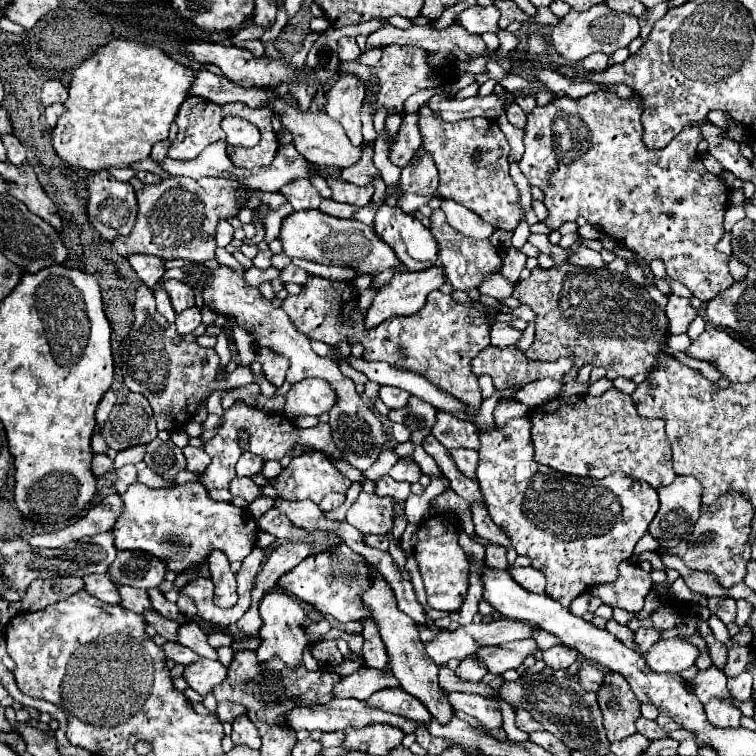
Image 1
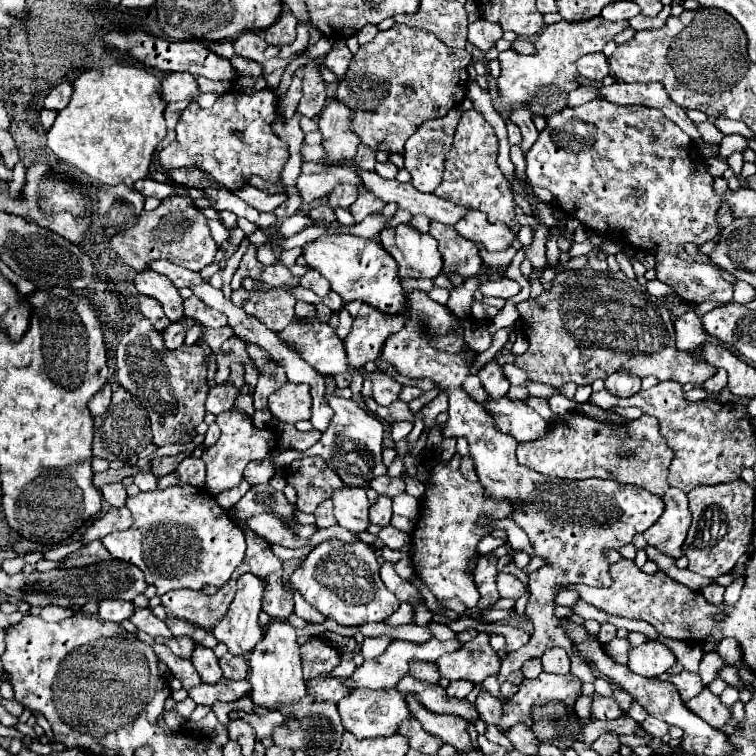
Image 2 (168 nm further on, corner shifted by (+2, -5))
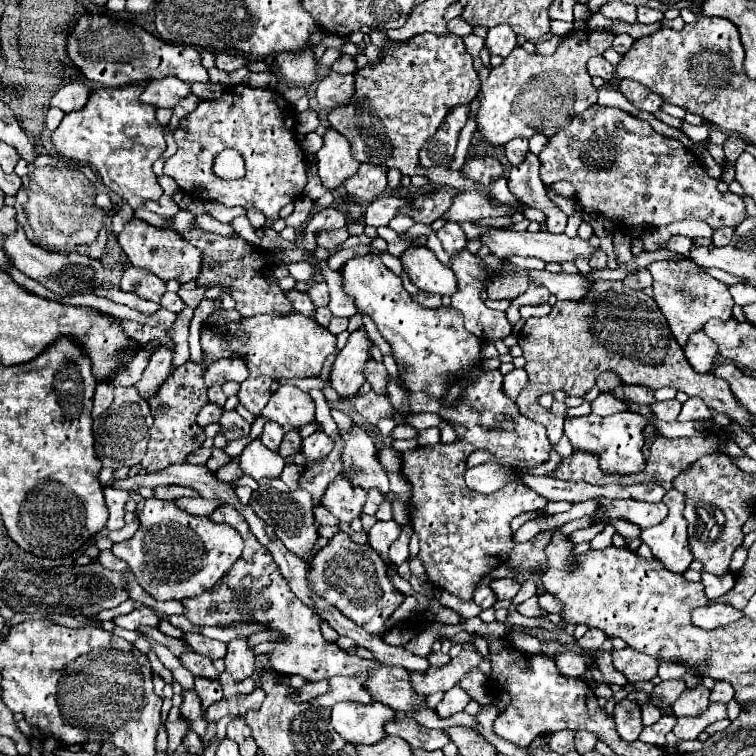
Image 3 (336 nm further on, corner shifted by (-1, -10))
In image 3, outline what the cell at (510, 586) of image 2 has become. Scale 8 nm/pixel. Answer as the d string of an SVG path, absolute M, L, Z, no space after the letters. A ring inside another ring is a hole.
M511 577L491 579L489 587L493 589L493 593L497 595L499 601L511 601L517 595L517 591L521 589L521 585L517 583L517 579L511 579Z

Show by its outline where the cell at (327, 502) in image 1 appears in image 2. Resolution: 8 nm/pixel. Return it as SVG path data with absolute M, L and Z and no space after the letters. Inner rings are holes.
M330 498L324 500L324 502L316 508L314 516L316 516L316 526L318 526L318 528L328 528L328 526L334 526L334 524L336 524L336 518L334 518L332 510L334 510L334 504L332 504Z

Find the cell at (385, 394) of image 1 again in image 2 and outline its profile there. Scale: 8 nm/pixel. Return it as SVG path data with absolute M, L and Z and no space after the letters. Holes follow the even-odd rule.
M374 374L372 378L372 396L380 406L390 406L390 402L398 400L402 384L386 378L386 374Z

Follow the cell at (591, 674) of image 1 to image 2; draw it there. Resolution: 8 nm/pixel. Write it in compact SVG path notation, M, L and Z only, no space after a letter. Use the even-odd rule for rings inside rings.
M594 694L590 712L592 712L592 720L614 720L614 718L622 716L622 712L618 710L618 704L612 696L606 698L600 694Z

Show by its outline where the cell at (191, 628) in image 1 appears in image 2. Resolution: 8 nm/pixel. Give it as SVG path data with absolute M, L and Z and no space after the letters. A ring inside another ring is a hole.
M196 644L194 648L194 658L192 658L198 674L202 676L202 682L218 682L222 678L222 670L218 666L218 658L214 654L214 650L202 646L202 644Z

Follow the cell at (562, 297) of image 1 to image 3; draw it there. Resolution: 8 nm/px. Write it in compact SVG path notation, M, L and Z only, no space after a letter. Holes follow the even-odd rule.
M595 281L587 299L557 301L547 317L527 319L521 333L517 343L527 359L525 371L529 381L515 403L525 417L546 428L553 446L563 436L564 418L537 405L537 397L549 391L585 395L595 385L595 379L607 369L615 371L627 385L645 385L653 391L659 387L675 387L689 397L701 397L711 411L727 415L733 423L751 433L751 415L737 403L729 383L715 375L695 373L693 367L689 367L683 349L673 339L653 297L635 291L621 281Z

